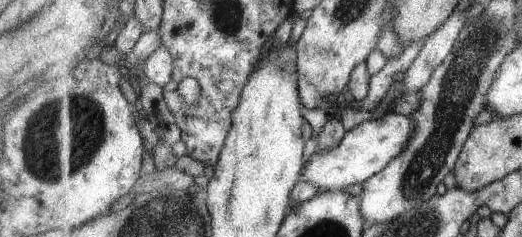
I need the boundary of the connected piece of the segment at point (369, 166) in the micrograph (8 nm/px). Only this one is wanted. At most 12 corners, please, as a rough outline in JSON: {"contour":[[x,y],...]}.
{"contour":[[388,111],[315,151],[301,178],[319,193],[367,182],[417,126]]}

